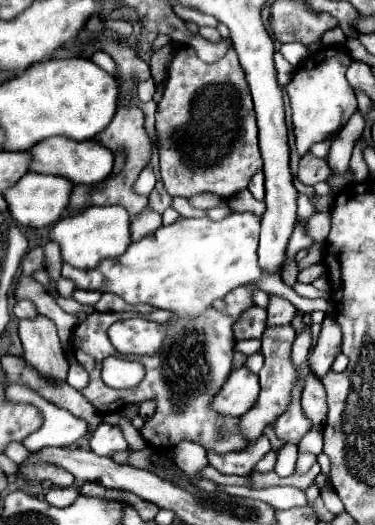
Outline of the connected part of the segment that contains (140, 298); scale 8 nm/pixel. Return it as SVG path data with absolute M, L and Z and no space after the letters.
M231 212L223 220L203 218L181 218L171 226L161 226L155 234L145 236L141 242L133 242L123 256L117 260L105 260L95 270L77 270L63 264L61 276L69 278L83 290L113 292L127 304L151 304L173 312L177 318L201 316L213 300L223 298L237 286L257 284L267 294L281 296L297 306L303 314L313 310L333 312L333 304L323 298L303 298L293 294L279 274L267 274L257 264L257 242L259 242L261 216L251 212Z

